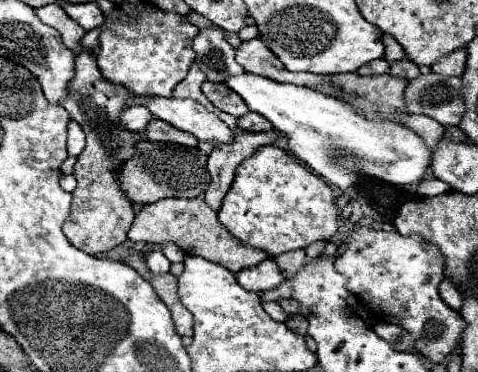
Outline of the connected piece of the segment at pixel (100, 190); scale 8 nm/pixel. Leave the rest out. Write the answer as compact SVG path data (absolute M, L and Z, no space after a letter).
M80 52L76 56L76 76L72 78L68 100L64 100L62 106L70 118L82 126L86 134L86 148L74 166L74 178L78 184L72 192L72 212L64 224L64 234L68 242L92 256L104 254L122 244L136 214L132 200L124 194L116 178L120 168L134 156L136 144L140 142L140 134L126 130L120 122L124 104L130 98L132 92L126 88L116 88L104 80L96 66L94 52Z

